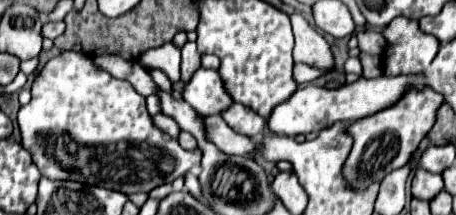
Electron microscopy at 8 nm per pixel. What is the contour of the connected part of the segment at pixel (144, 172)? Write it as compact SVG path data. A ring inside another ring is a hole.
M61 52L37 74L31 102L21 106L17 122L23 146L31 150L41 174L51 180L75 180L123 194L151 192L199 164L199 150L187 152L153 124L141 96L127 80L113 78L83 52Z

